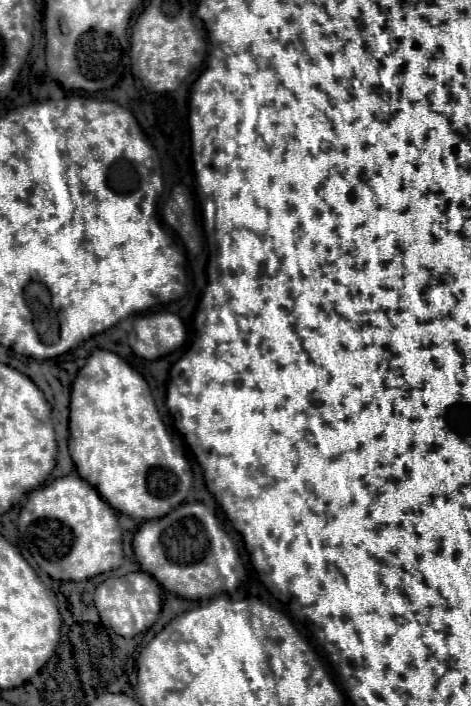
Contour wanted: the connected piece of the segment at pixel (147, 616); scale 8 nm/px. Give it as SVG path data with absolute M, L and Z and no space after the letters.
M131 572L119 578L107 578L95 590L95 608L103 626L123 638L133 638L149 630L161 612L161 586L145 572Z

